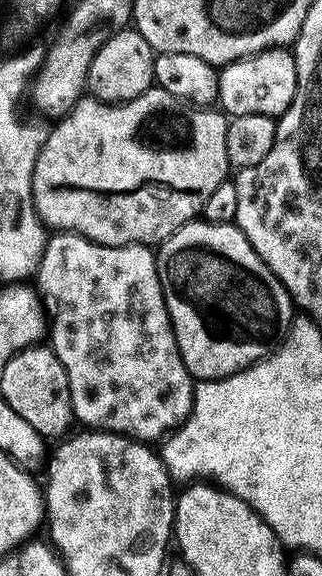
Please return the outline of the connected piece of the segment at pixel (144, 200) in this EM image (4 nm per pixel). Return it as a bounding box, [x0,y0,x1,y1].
[34,87,230,246]

